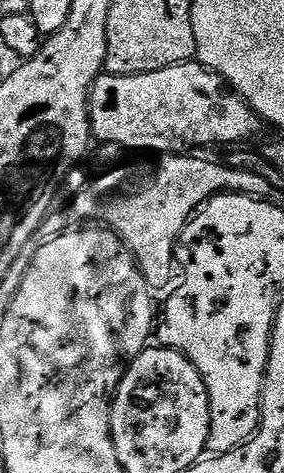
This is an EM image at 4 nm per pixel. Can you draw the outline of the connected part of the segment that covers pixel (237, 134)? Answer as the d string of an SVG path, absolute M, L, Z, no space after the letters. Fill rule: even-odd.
M188 62L185 64L174 64L173 66L169 66L165 70L157 70L156 72L150 72L149 74L137 74L136 76L113 76L110 74L103 74L100 75L99 79L96 80L94 86L91 88L91 134L92 137L96 141L108 144L109 142L117 142L117 146L121 146L124 150L131 150L131 148L136 148L139 152L155 152L154 154L187 154L190 153L192 150L199 150L195 148L207 148L210 146L210 144L231 144L227 146L239 146L242 144L239 144L242 142L242 140L251 140L254 138L255 135L259 132L259 127L261 127L261 121L259 119L259 116L253 111L253 109L244 102L243 99L241 99L239 96L235 95L232 87L230 84L227 83L226 80L223 79L223 77L218 76L216 72L211 71L210 68L203 67L202 64L198 62Z

